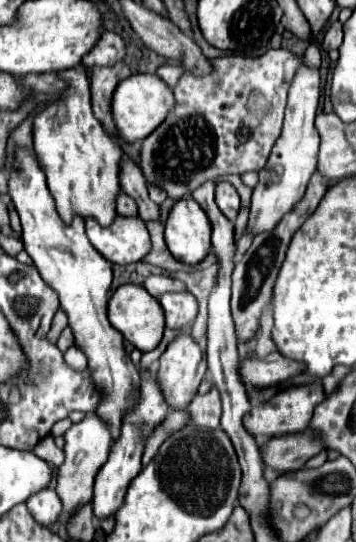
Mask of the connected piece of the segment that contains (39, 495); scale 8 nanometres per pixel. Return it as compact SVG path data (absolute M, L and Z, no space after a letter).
M41 489L35 495L27 499L27 509L33 515L33 519L41 525L49 525L57 521L57 515L61 513L61 501L53 489Z

